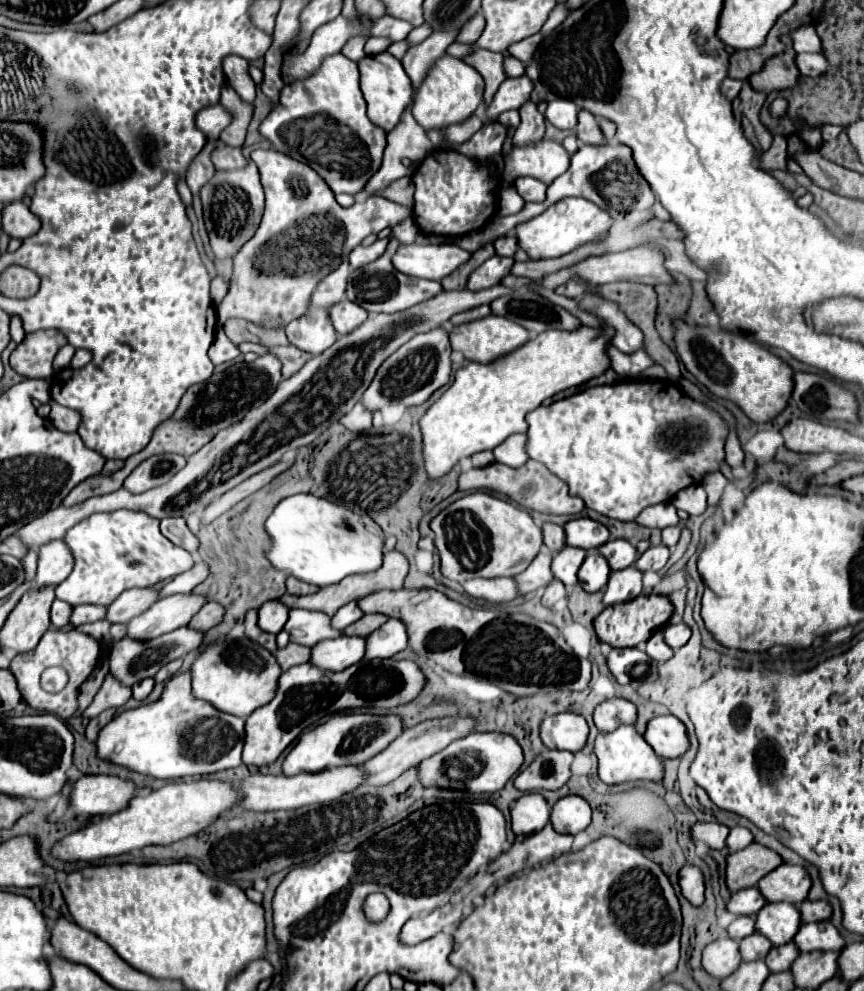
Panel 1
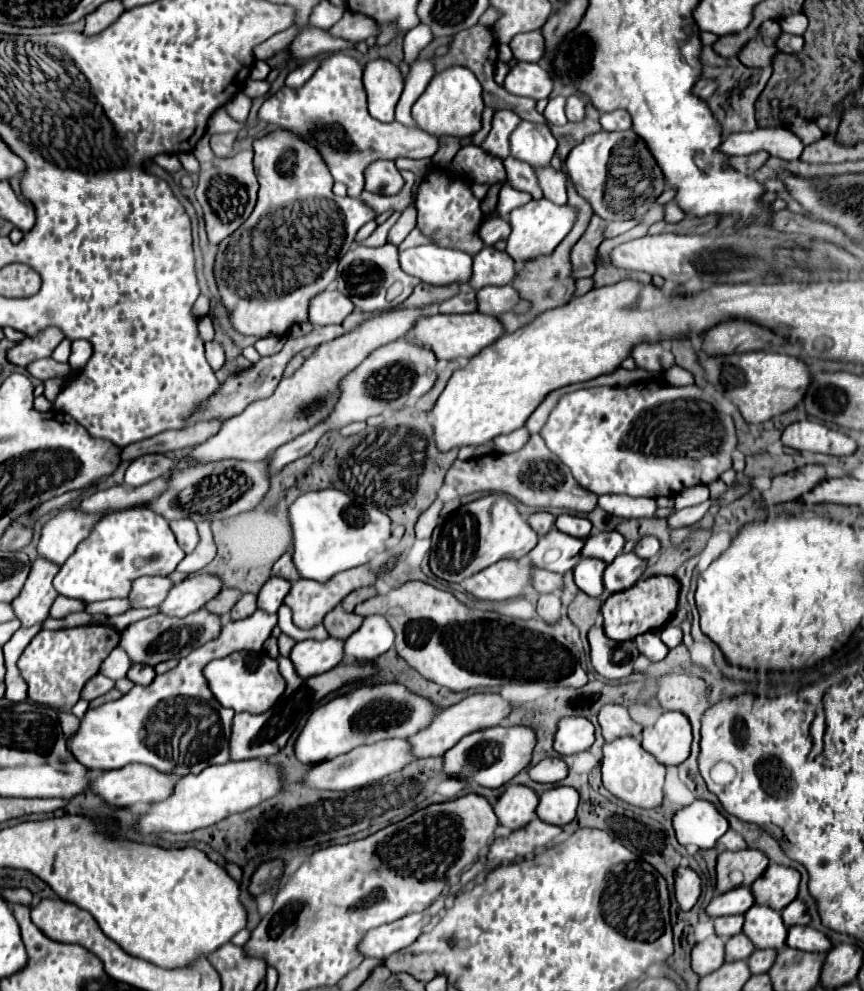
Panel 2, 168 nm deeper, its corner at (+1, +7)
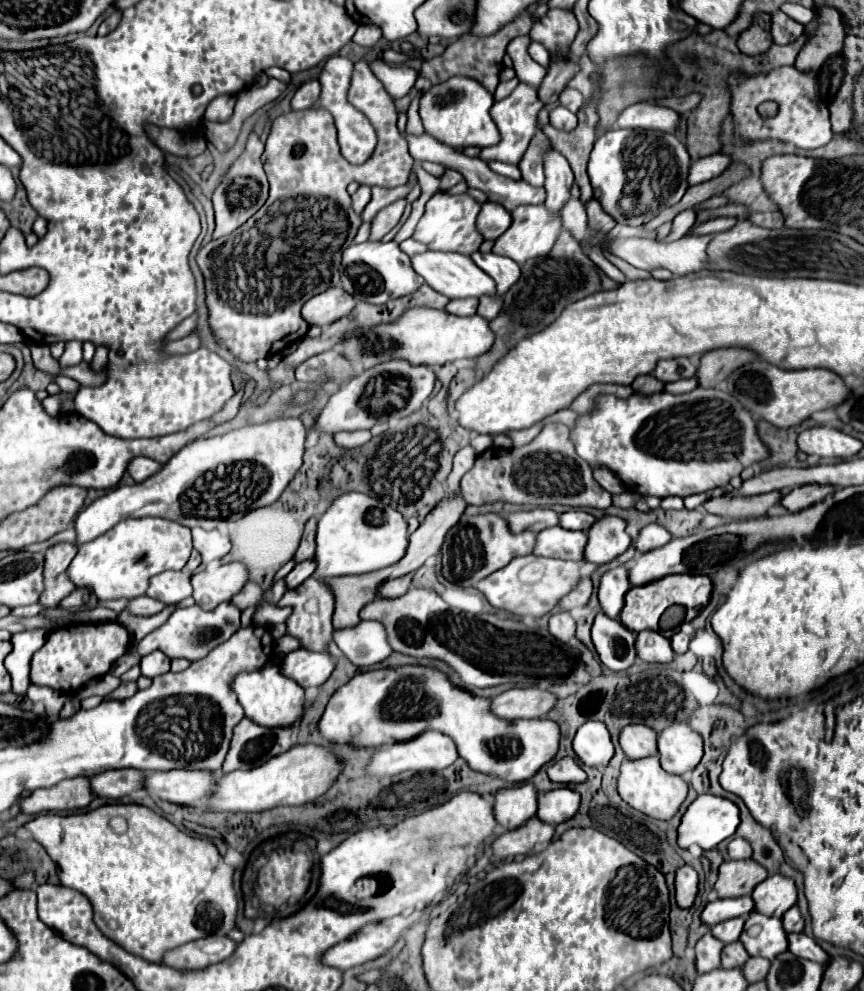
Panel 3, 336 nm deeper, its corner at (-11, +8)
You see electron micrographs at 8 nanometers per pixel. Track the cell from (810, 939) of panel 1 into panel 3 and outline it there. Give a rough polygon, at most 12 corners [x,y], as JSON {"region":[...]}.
{"region":[[788,934],[788,950],[800,958],[828,964],[816,938]]}

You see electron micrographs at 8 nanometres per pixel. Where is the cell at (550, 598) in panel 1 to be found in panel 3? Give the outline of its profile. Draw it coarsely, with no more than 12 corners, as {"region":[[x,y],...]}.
{"region":[[566,610],[550,614],[550,634],[562,642],[574,636],[576,622]]}

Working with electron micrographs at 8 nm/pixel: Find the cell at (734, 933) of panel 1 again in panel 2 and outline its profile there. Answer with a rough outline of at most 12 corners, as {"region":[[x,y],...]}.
{"region":[[744,917],[714,919],[716,935],[728,939],[742,931]]}

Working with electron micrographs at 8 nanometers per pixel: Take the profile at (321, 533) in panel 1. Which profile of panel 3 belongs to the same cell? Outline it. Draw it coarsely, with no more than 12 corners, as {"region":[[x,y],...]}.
{"region":[[338,496],[318,520],[314,576],[366,574],[408,546],[400,512]]}

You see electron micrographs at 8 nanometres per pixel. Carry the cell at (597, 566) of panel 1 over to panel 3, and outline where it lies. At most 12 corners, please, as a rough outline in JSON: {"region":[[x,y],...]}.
{"region":[[626,566],[600,576],[598,600],[606,616],[618,618],[630,590]]}

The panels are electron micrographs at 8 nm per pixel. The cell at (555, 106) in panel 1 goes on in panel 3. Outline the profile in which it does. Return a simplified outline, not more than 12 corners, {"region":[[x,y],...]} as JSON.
{"region":[[556,106],[550,112],[550,124],[560,130],[576,128],[576,114]]}

